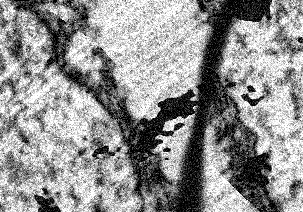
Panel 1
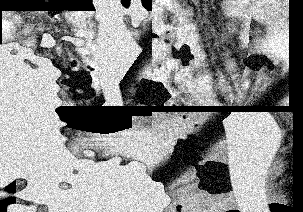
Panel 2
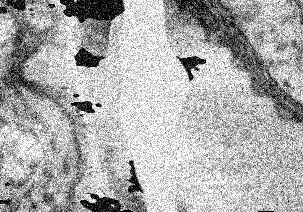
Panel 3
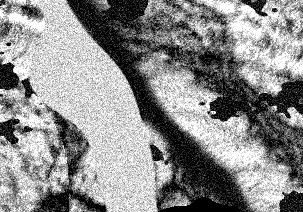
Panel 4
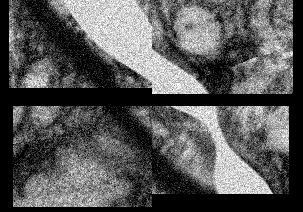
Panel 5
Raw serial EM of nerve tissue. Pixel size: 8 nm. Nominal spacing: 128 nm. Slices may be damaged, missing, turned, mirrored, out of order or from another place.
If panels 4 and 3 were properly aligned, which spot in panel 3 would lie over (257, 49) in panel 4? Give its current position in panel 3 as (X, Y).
(264, 31)

